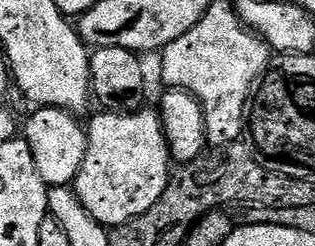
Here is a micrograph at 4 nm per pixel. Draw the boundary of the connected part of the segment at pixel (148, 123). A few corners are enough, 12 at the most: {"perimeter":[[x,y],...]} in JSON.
{"perimeter":[[157,110],[98,113],[72,186],[117,229],[172,174]]}

